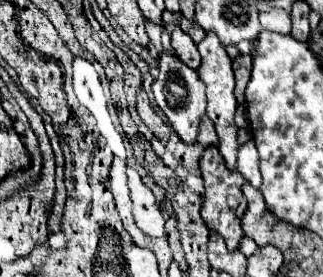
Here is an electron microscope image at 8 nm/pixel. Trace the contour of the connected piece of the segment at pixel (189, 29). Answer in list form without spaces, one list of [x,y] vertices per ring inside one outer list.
[[[183,17],[183,19],[178,19],[178,26],[187,34],[191,36],[193,41],[198,44],[205,37],[206,32],[195,22],[189,21]]]

